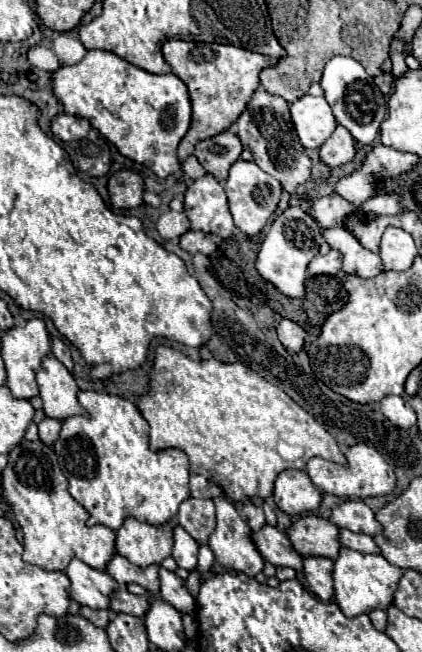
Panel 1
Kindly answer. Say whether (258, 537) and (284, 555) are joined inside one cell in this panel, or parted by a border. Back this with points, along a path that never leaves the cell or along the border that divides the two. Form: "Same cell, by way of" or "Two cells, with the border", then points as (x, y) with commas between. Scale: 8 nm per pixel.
Same cell, by way of (268, 552), (281, 560)

